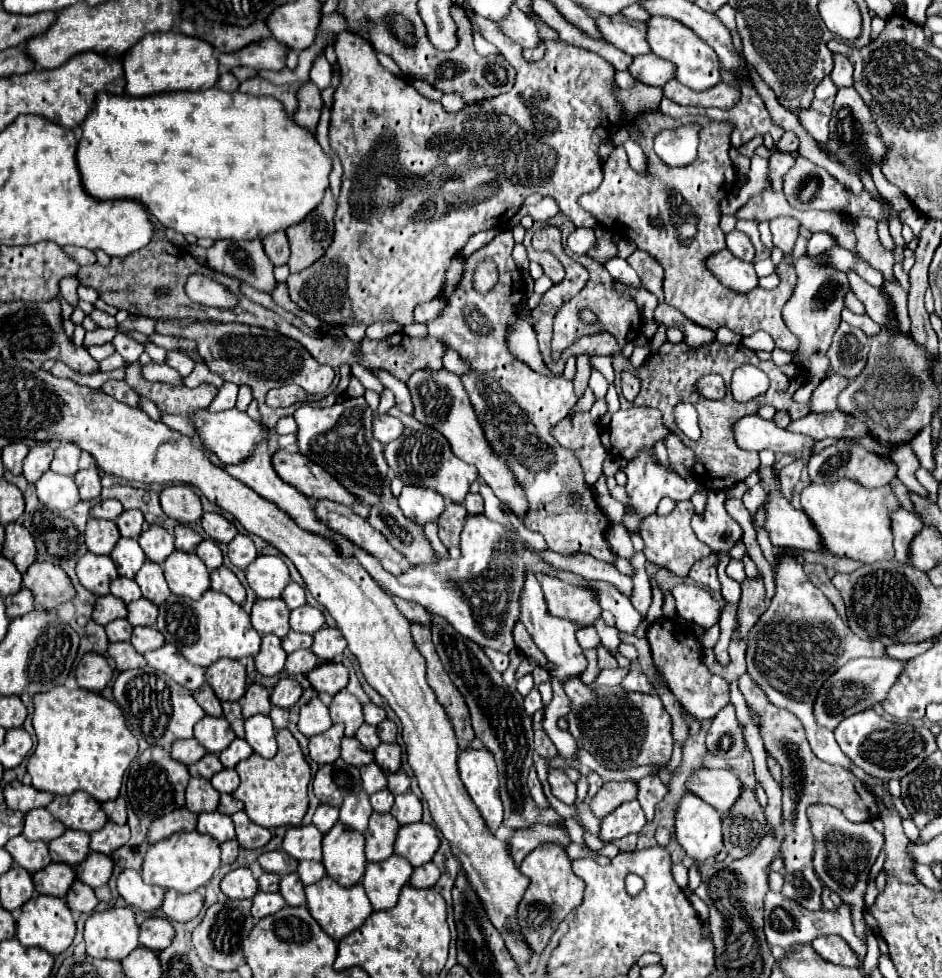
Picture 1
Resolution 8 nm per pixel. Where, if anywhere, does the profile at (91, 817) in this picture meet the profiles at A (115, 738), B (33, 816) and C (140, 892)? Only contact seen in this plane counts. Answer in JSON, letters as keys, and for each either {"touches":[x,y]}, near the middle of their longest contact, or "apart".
{"A":{"touches":[83,791]},"B":{"touches":[56,817]},"C":"apart"}

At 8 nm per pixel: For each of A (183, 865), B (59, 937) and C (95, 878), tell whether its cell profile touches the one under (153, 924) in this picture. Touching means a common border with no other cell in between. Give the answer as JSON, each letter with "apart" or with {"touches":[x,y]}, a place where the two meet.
{"A":"apart","B":"apart","C":"apart"}

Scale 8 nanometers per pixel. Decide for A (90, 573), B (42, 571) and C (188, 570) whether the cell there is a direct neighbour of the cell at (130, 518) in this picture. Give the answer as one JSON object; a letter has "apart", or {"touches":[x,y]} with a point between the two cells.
{"A":"apart","B":"apart","C":"apart"}

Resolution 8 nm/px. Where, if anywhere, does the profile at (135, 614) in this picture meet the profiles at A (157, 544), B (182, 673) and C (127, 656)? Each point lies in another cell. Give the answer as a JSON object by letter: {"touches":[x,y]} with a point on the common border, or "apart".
{"A":"apart","B":"apart","C":"apart"}

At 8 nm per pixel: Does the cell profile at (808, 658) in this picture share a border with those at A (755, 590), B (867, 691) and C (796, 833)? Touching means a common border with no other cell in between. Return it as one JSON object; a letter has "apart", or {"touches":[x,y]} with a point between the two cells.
{"A":{"touches":[757,620]},"B":{"touches":[827,679]},"C":{"touches":[800,724]}}

